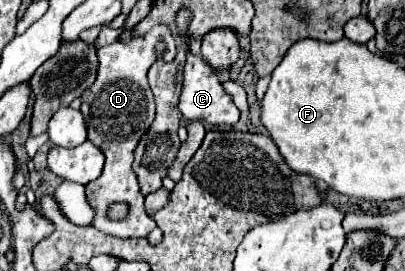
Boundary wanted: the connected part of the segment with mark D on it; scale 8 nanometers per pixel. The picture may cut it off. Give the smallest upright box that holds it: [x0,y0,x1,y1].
[82,26,176,236]

